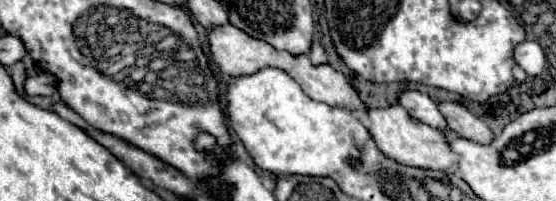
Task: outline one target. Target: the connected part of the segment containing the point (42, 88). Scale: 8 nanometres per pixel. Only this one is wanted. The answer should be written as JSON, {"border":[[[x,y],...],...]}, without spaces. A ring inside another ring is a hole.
{"border":[[[44,72],[36,74],[36,76],[30,76],[24,82],[24,92],[28,96],[36,96],[36,94],[48,96],[48,94],[54,92],[54,88],[56,88],[56,80],[50,74],[44,74]]]}

